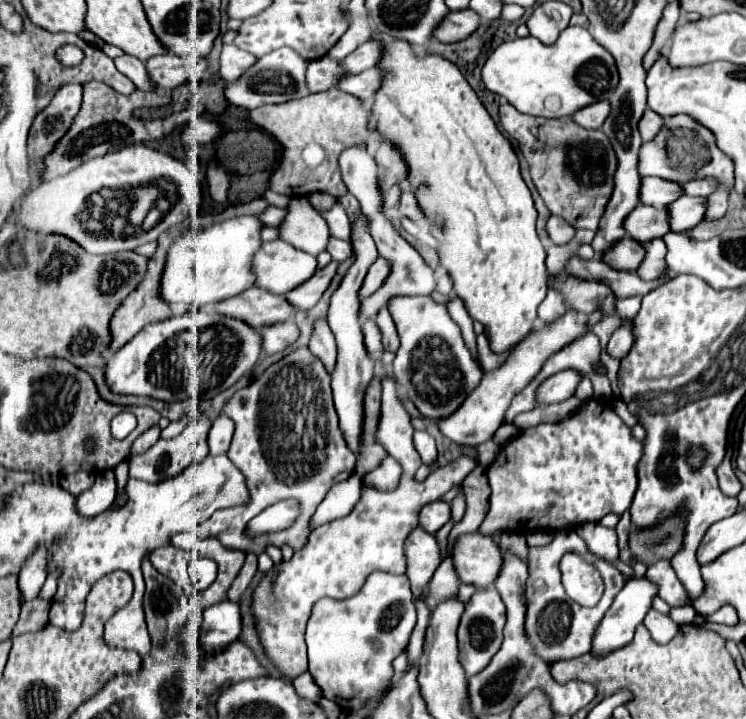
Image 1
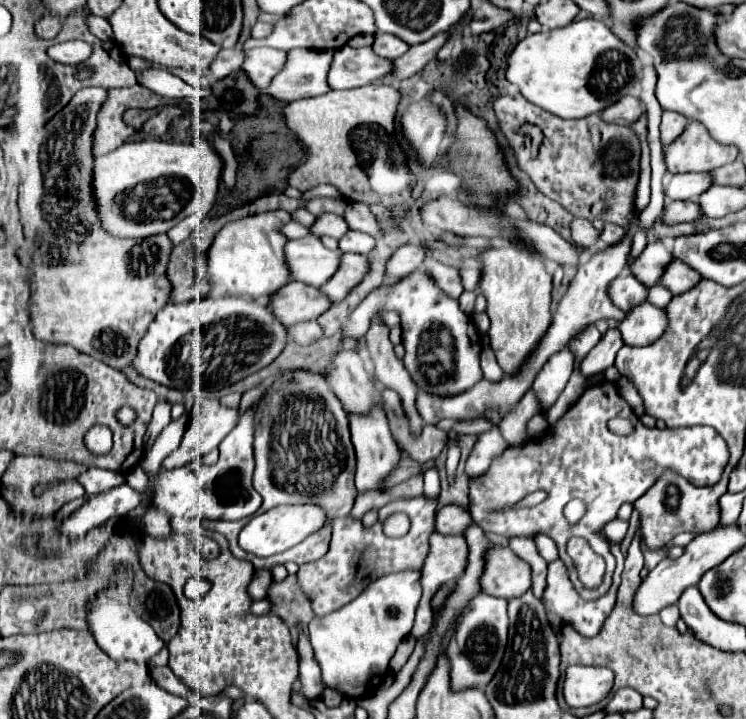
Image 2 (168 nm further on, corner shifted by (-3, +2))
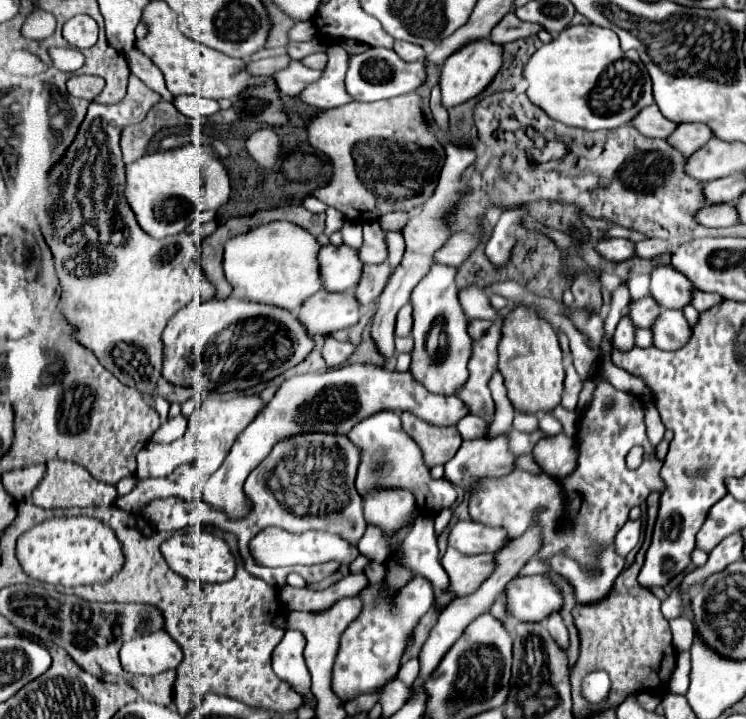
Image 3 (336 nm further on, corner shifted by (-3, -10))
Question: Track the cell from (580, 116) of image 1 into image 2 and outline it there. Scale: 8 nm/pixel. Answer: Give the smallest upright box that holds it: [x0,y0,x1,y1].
[601,96,645,124]

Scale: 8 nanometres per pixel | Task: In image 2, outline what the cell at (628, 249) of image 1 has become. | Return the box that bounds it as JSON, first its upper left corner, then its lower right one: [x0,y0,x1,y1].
[631,240,673,288]

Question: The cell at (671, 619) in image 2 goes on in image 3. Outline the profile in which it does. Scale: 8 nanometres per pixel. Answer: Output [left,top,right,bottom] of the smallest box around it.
[669,616,693,650]

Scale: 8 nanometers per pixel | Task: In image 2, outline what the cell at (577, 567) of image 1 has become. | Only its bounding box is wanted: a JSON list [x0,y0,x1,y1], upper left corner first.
[469,382,727,600]

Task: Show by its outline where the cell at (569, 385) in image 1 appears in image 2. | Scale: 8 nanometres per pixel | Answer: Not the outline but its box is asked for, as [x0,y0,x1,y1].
[581,328,623,376]

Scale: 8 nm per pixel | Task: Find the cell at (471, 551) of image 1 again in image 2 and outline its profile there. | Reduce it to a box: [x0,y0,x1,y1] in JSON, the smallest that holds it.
[481,546,531,598]

